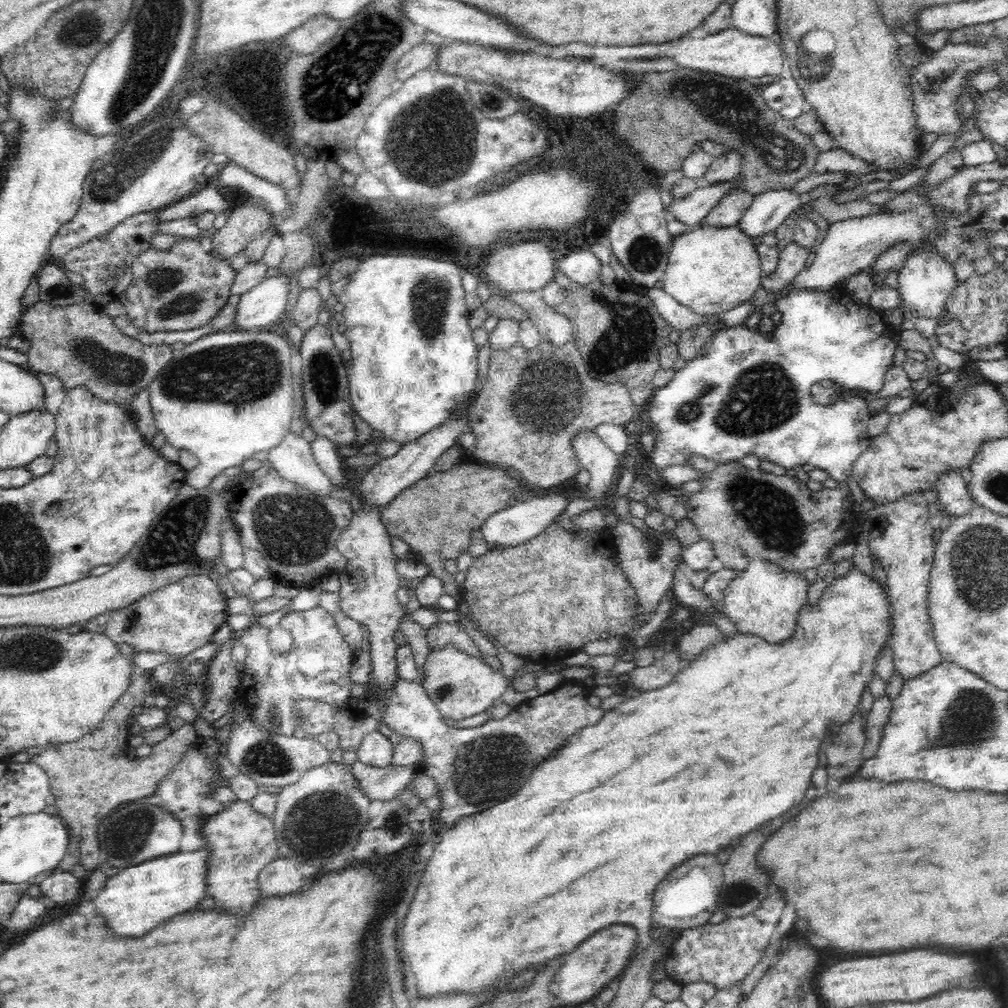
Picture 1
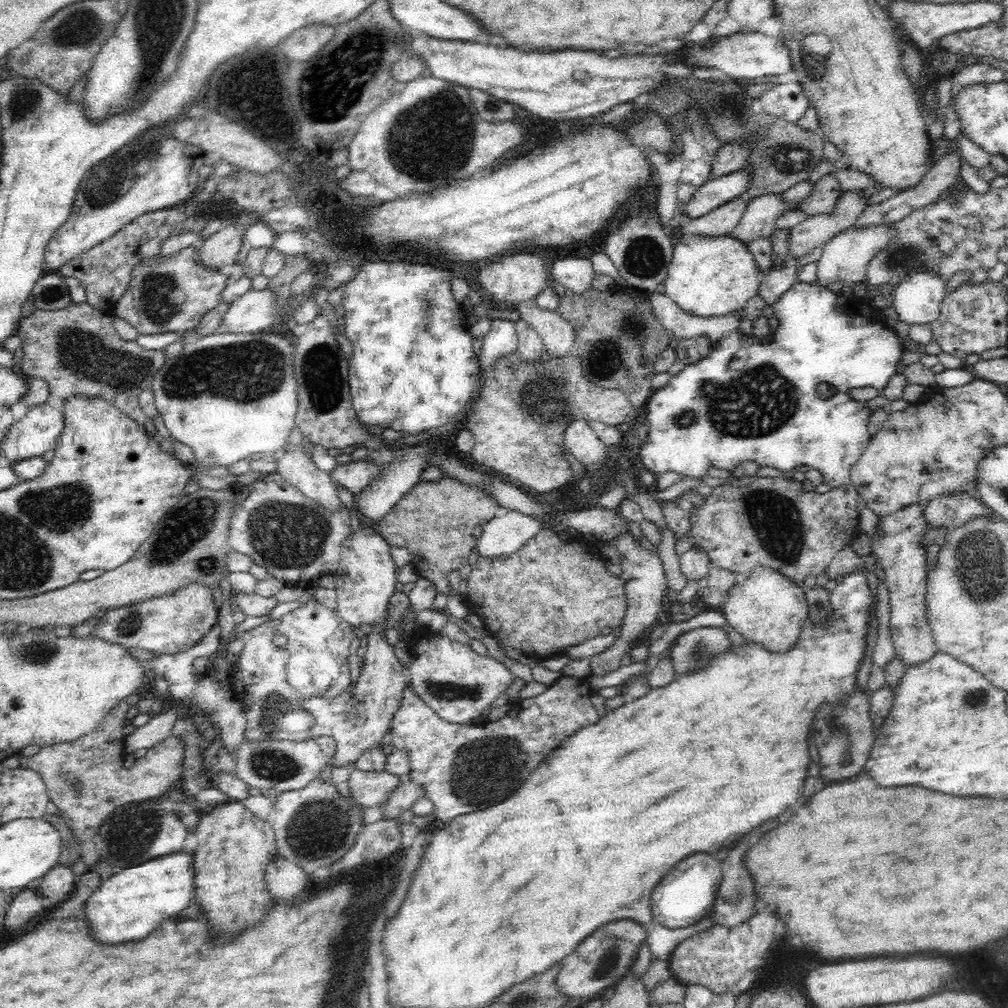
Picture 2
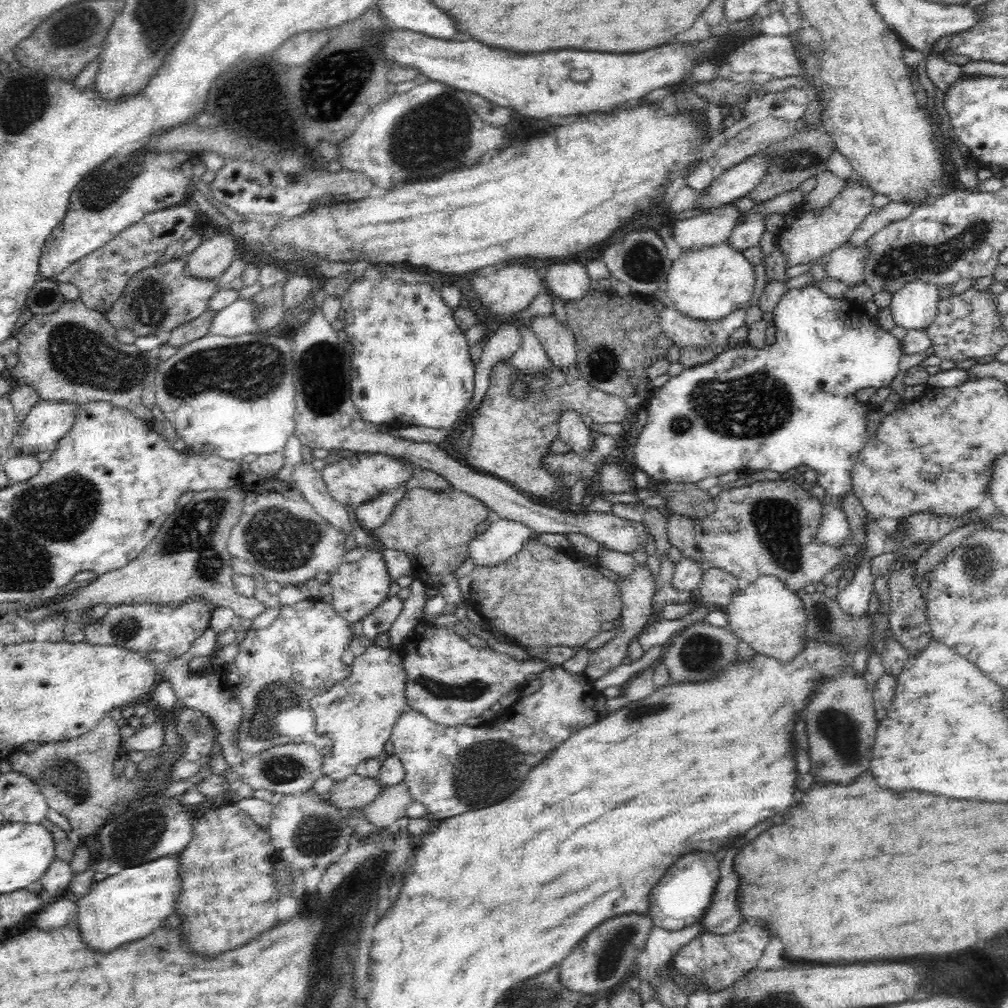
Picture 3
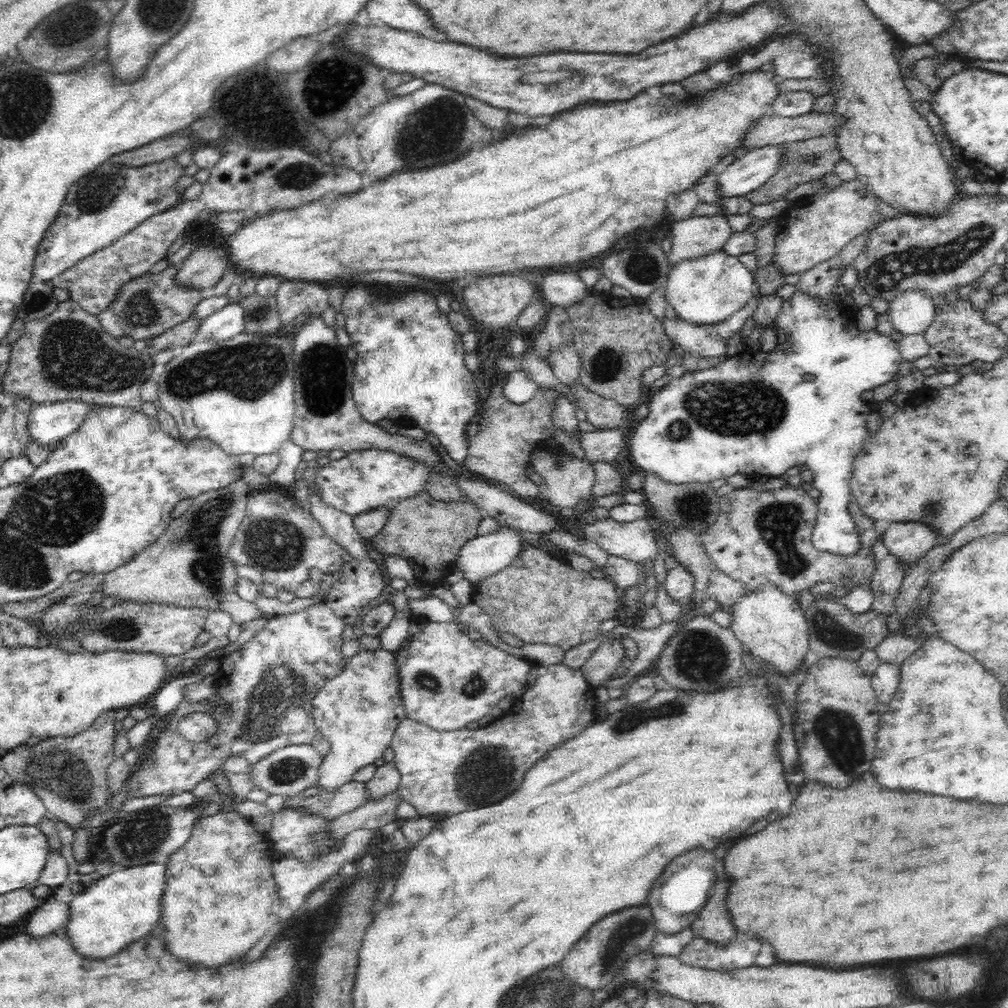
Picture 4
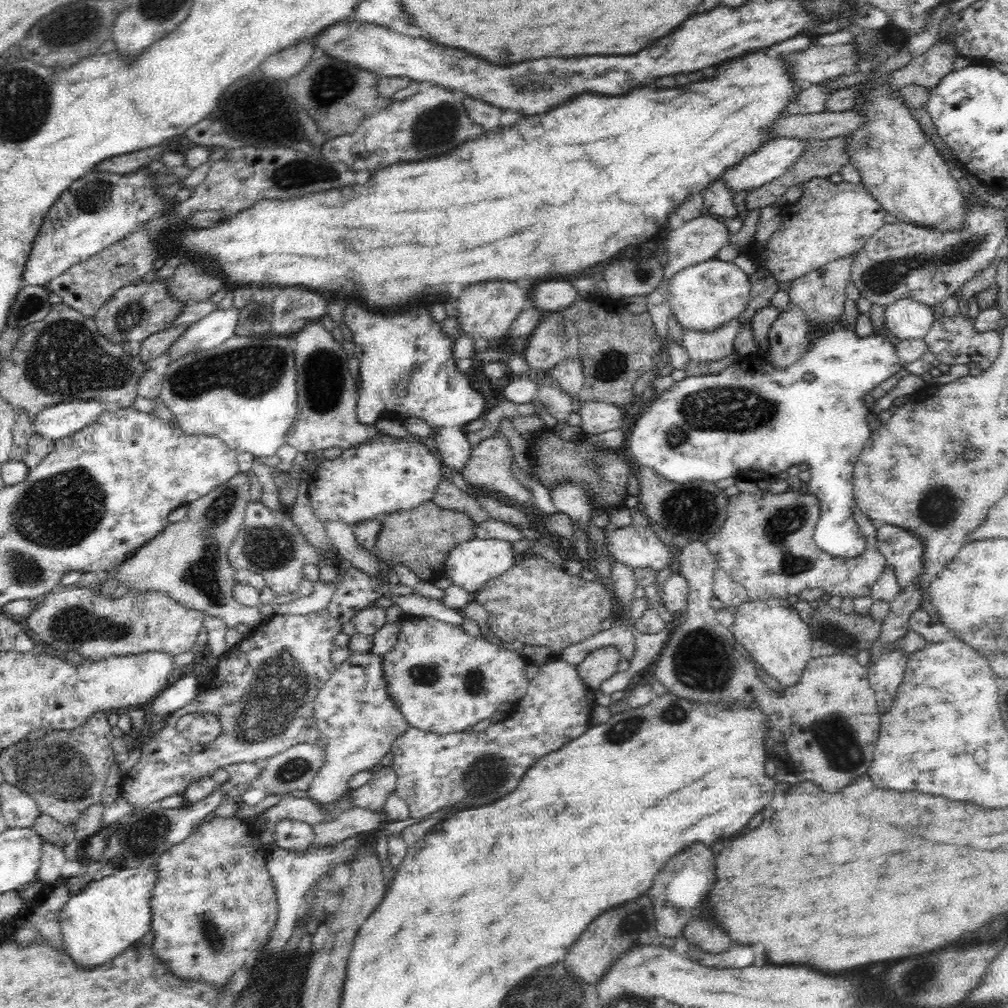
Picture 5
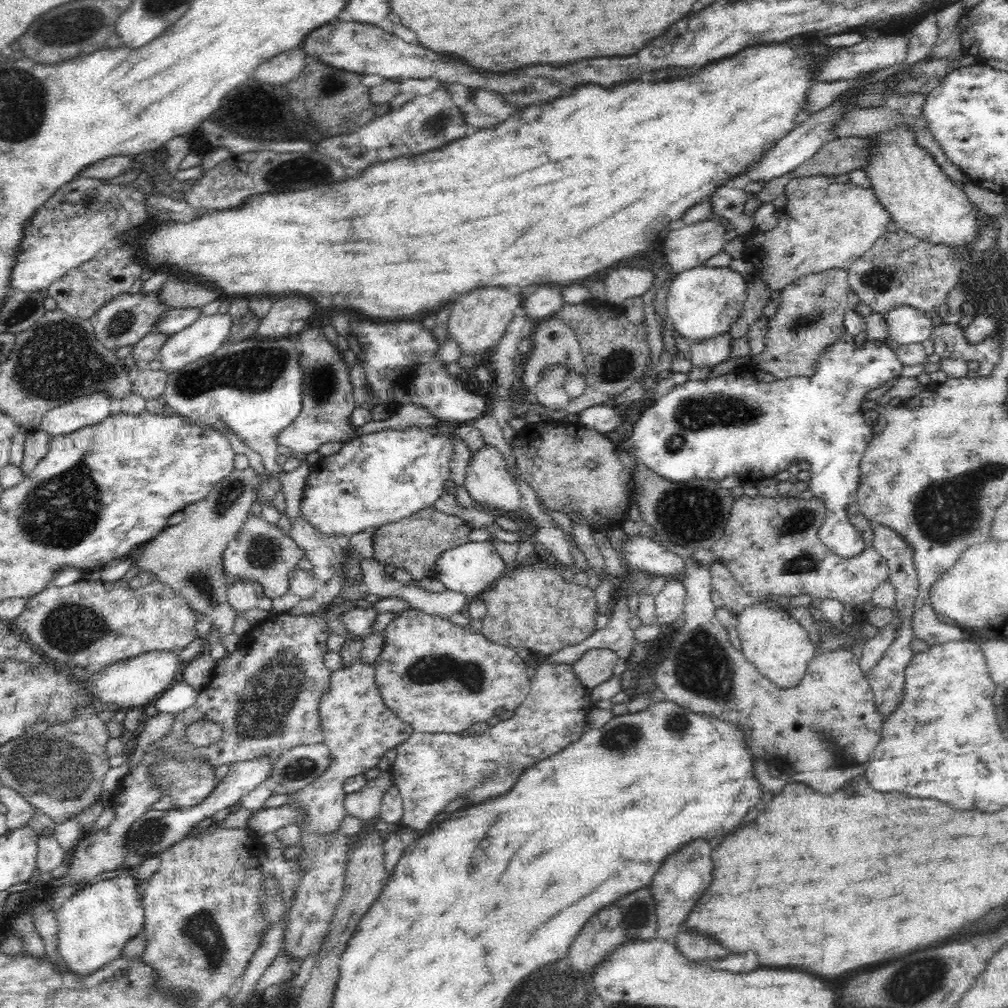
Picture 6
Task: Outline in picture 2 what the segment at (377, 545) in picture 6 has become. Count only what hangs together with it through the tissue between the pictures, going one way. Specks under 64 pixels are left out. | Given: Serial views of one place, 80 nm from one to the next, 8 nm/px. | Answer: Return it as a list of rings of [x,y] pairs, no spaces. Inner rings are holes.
[[[443,476],[439,482],[416,484],[375,527],[390,547],[406,548],[415,574],[433,582],[437,592],[447,596],[448,575],[452,569],[460,569],[476,546],[476,526],[492,521],[505,512],[506,509],[496,505],[494,498],[484,489]]]

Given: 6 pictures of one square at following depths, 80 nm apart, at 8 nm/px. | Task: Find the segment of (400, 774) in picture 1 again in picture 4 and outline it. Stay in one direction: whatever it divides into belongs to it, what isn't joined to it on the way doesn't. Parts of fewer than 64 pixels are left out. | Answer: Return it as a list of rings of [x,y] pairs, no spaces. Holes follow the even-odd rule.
[[[350,780],[328,792],[320,792],[317,795],[305,797],[286,797],[282,808],[301,808],[311,814],[319,814],[323,818],[332,820],[352,812],[367,802],[365,782]]]

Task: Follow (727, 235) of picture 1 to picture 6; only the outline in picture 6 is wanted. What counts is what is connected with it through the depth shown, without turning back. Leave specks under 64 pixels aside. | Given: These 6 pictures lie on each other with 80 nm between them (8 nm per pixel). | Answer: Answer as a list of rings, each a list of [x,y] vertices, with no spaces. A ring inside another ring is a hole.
[[[696,266],[677,274],[670,284],[667,300],[667,316],[680,336],[691,342],[702,342],[724,334],[742,314],[747,294],[747,282],[728,266],[712,268]]]

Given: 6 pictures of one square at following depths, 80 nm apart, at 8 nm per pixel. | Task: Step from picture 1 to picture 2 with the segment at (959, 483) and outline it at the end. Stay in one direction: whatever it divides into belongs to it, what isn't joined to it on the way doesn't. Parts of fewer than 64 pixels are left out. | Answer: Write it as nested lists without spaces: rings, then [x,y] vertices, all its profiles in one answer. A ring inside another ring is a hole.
[[[953,493],[935,498],[926,503],[924,508],[925,524],[930,528],[958,528],[964,522],[977,517],[994,517],[994,512],[969,493]]]

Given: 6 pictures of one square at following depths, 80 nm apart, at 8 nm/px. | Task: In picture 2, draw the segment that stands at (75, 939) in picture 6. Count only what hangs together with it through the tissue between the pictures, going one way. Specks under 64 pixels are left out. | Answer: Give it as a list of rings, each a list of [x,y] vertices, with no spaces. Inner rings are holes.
[[[183,851],[167,854],[166,856],[154,858],[143,862],[138,866],[129,866],[122,869],[120,873],[114,873],[100,882],[98,890],[85,902],[85,920],[89,926],[92,938],[102,944],[120,944],[120,942],[132,942],[146,938],[152,930],[156,930],[163,921],[176,918],[193,899],[193,854]]]

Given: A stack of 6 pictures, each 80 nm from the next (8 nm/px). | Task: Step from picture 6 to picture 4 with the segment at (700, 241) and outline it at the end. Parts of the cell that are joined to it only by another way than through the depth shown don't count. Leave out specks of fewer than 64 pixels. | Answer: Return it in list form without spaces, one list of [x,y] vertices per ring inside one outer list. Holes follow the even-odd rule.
[[[728,213],[712,216],[694,216],[674,221],[671,228],[671,252],[667,254],[672,269],[682,260],[702,258],[718,252],[730,238],[732,231],[726,219]]]

